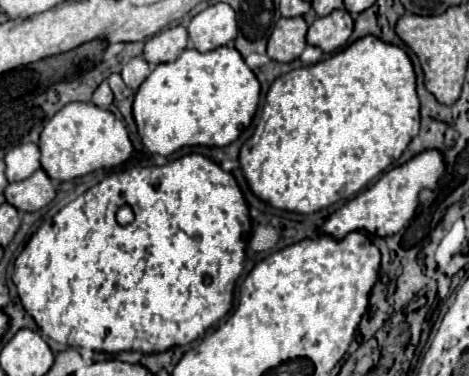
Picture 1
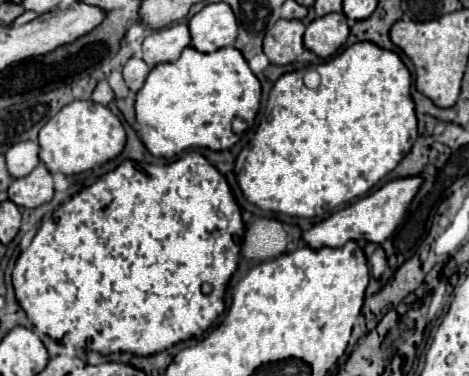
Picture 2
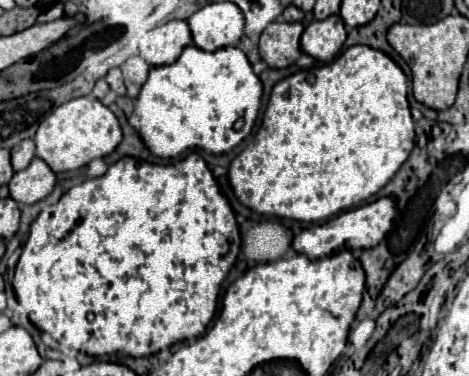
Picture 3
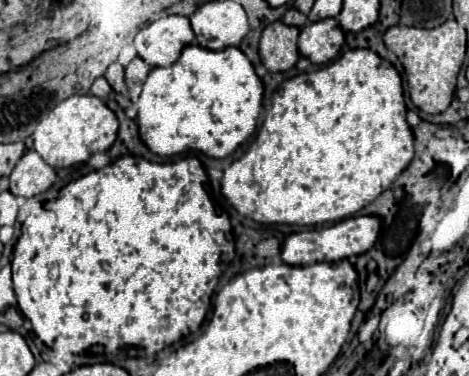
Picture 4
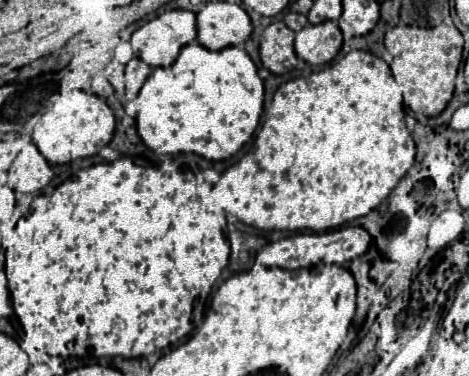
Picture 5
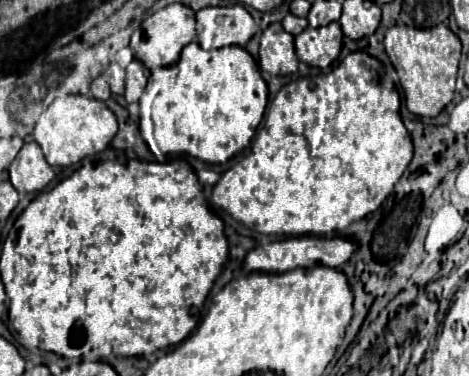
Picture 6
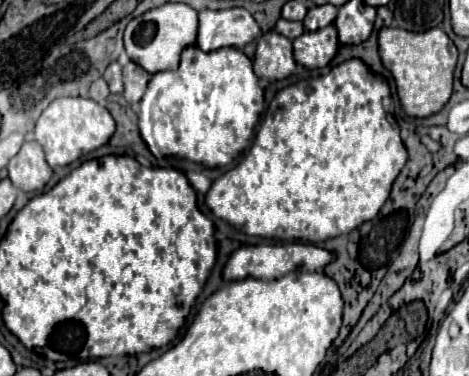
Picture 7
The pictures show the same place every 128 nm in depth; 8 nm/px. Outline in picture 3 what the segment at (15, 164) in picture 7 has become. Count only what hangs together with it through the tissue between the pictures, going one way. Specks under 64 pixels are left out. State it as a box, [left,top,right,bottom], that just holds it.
[10,158,56,204]

